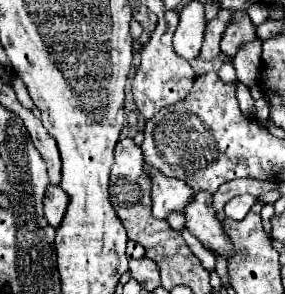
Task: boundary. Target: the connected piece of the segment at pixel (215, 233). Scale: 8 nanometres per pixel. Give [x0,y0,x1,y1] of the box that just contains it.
[184,190,232,258]

